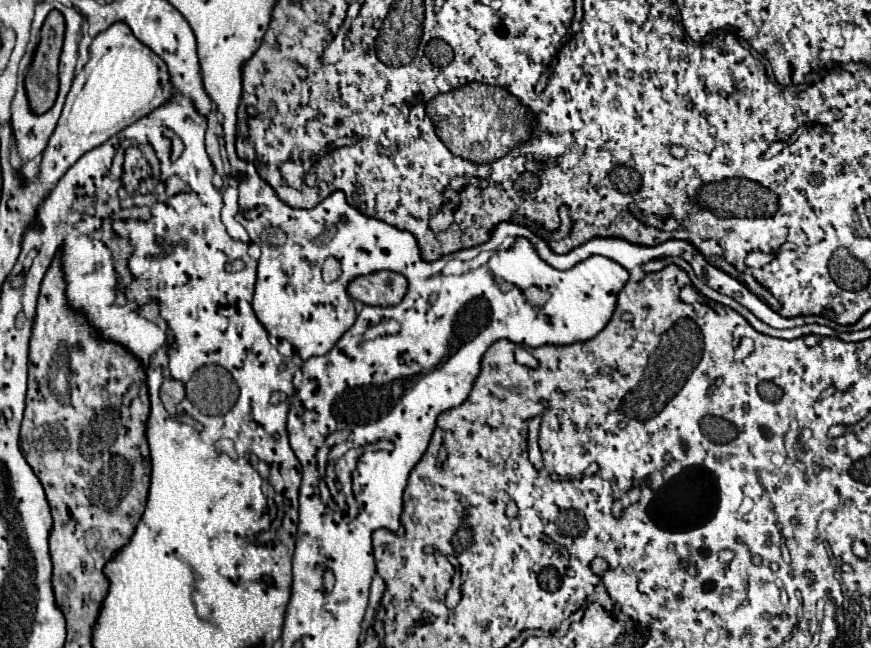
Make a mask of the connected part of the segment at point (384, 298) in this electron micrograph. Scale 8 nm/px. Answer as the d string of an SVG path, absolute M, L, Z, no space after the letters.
M389 270L373 272L367 276L355 278L349 288L349 296L361 304L369 306L395 306L403 300L407 292L405 276Z

